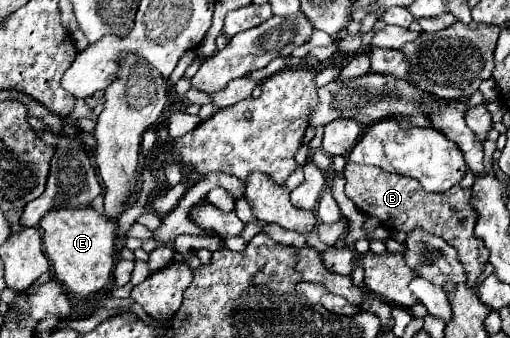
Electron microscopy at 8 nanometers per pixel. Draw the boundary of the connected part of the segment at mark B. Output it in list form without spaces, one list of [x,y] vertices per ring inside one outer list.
[[[346,163],[344,169],[346,179],[346,197],[354,201],[354,205],[364,211],[366,215],[378,217],[382,225],[394,231],[410,231],[414,227],[422,227],[428,233],[434,233],[442,237],[448,245],[456,247],[460,263],[466,271],[466,285],[474,287],[478,277],[484,271],[484,265],[488,263],[488,249],[480,245],[480,241],[474,237],[474,213],[468,205],[468,197],[472,189],[452,187],[444,193],[428,193],[420,187],[416,179],[400,177],[396,173],[386,173],[380,167],[374,165],[358,165],[358,163]]]

